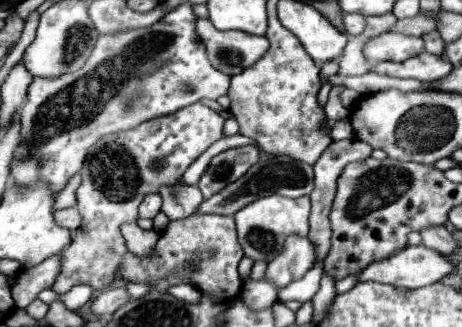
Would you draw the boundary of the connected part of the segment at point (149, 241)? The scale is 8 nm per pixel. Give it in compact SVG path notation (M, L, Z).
M137 223L121 225L121 233L125 237L127 249L131 249L131 253L139 253L139 255L151 253L151 245L159 239L157 231L145 231Z

